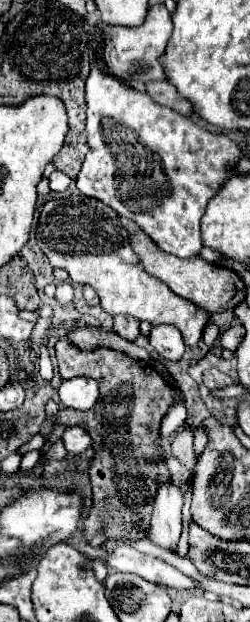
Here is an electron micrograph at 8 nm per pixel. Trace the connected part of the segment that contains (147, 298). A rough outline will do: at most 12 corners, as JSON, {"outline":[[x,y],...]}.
{"outline":[[82,194],[42,208],[36,242],[108,314],[200,342],[210,312],[140,270],[118,214]]}

